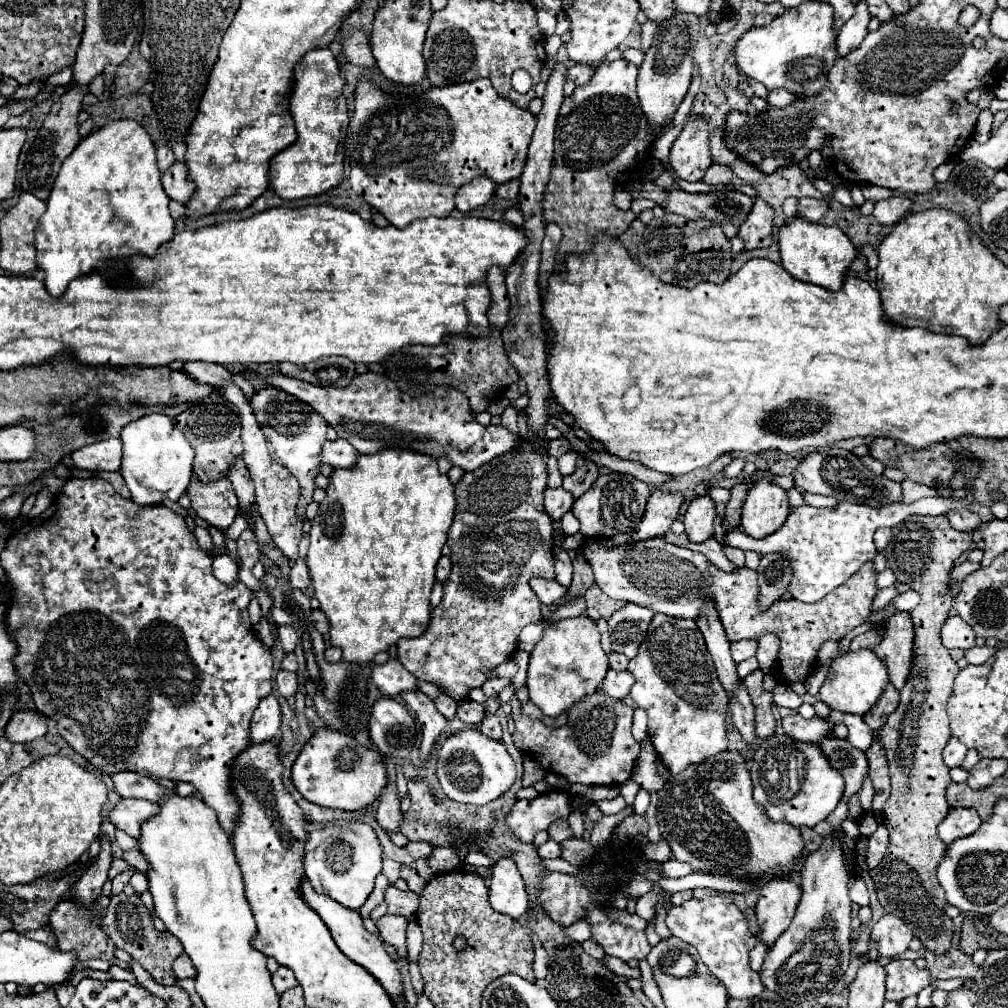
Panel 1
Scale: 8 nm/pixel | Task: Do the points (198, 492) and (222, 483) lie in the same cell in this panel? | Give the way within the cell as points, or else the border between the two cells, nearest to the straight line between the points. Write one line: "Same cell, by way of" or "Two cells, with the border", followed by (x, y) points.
Same cell, by way of (210, 491)

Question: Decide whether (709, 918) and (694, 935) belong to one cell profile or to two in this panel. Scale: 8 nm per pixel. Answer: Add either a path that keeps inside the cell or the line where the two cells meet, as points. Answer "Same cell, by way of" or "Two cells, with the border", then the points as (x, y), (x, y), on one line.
Same cell, by way of (718, 921), (713, 927)

